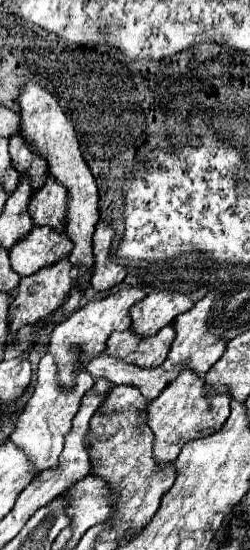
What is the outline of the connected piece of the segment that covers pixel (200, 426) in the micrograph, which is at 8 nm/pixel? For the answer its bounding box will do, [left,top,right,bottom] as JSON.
[147,369,229,463]

